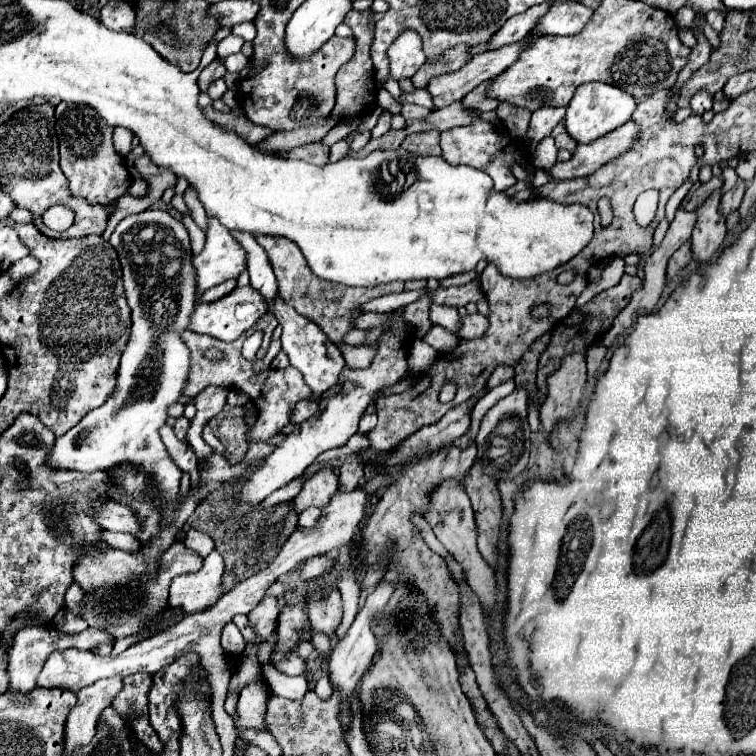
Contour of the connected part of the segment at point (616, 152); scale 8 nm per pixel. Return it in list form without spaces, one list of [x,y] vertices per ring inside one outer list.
[[[630,120],[622,124],[622,128],[602,136],[602,140],[595,140],[590,144],[578,144],[568,161],[557,162],[548,172],[556,180],[590,176],[594,170],[602,168],[610,160],[626,154],[638,138],[640,138],[640,126],[638,122]]]

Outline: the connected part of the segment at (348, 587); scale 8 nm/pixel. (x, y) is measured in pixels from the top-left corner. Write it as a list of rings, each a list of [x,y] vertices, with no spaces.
[[[344,574],[338,580],[338,590],[342,594],[342,602],[344,602],[344,618],[342,624],[336,630],[338,640],[344,638],[344,634],[348,632],[350,624],[354,622],[354,616],[358,612],[358,594],[360,594],[360,586],[356,584],[356,580],[352,578],[352,574]]]

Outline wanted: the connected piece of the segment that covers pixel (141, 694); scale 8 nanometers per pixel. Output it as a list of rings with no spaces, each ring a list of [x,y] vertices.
[[[138,674],[138,676],[126,676],[122,680],[122,690],[112,702],[112,708],[126,718],[130,728],[134,730],[136,738],[146,744],[154,754],[162,752],[162,742],[158,740],[158,734],[152,730],[148,720],[148,692],[152,688],[152,676],[150,674]]]

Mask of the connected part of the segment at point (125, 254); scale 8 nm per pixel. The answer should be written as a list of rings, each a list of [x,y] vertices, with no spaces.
[[[146,210],[124,218],[112,232],[110,244],[118,252],[124,272],[126,300],[132,310],[130,340],[122,352],[114,392],[102,406],[90,410],[74,428],[70,428],[64,436],[56,438],[56,450],[50,456],[50,464],[54,468],[70,468],[82,472],[108,470],[118,464],[136,466],[144,474],[148,474],[150,480],[158,484],[154,488],[158,516],[166,524],[172,524],[178,514],[178,484],[182,472],[170,458],[158,432],[168,420],[168,408],[184,396],[184,388],[190,374],[190,348],[182,340],[182,332],[186,332],[190,326],[190,316],[194,312],[198,298],[196,270],[192,264],[192,250],[190,250],[190,234],[186,226],[178,218],[170,216],[166,210]]]

